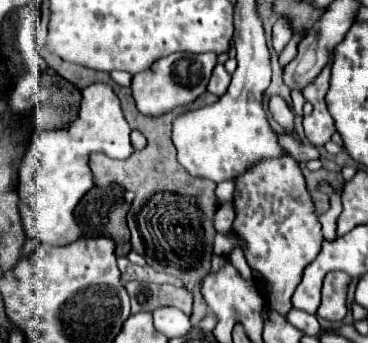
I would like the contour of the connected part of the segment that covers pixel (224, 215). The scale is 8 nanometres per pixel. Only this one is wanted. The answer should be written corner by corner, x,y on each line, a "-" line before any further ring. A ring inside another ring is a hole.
225,203
225,205
219,209
219,213
217,213
215,219
217,219
217,221
215,221
217,231
219,231
219,233
227,233
227,231
231,229
233,221
235,221
235,207
233,207
233,203

